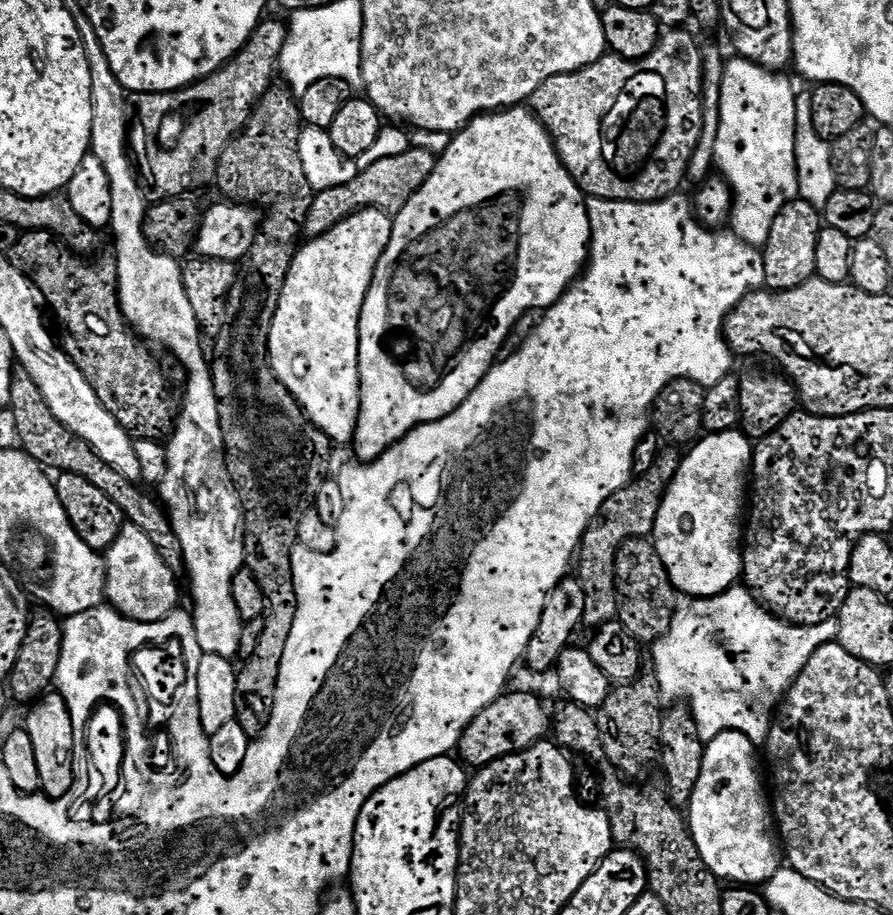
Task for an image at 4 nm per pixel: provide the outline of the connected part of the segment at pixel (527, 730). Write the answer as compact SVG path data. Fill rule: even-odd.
M505 691L503 696L490 702L490 706L477 714L460 736L458 756L469 769L484 768L498 758L506 758L540 743L549 735L550 712L544 709L543 702L532 692L512 691Z

